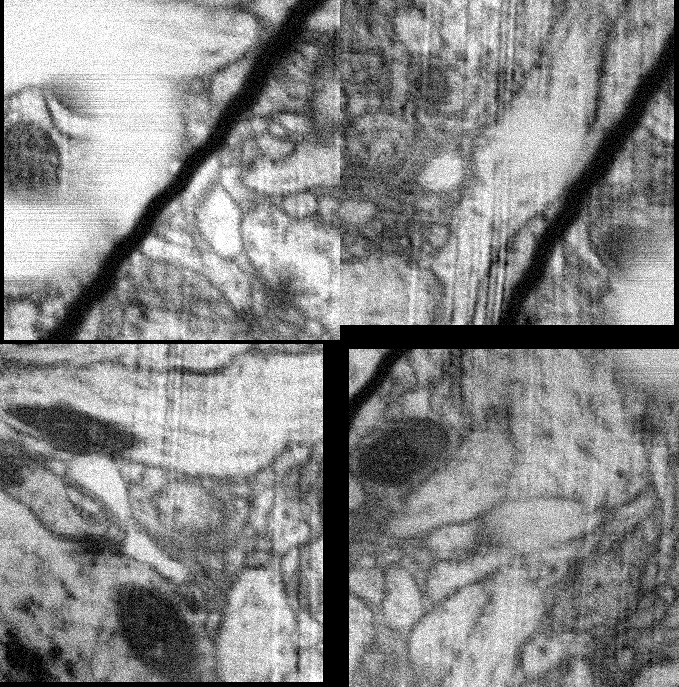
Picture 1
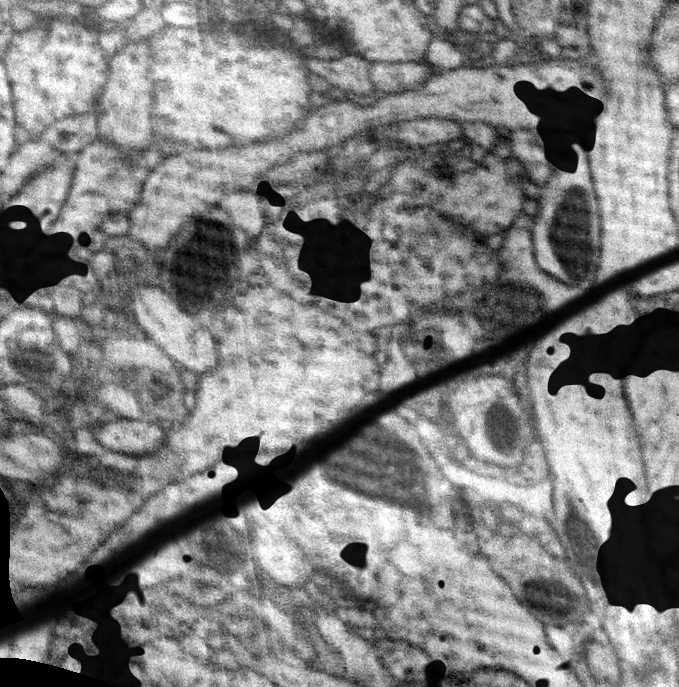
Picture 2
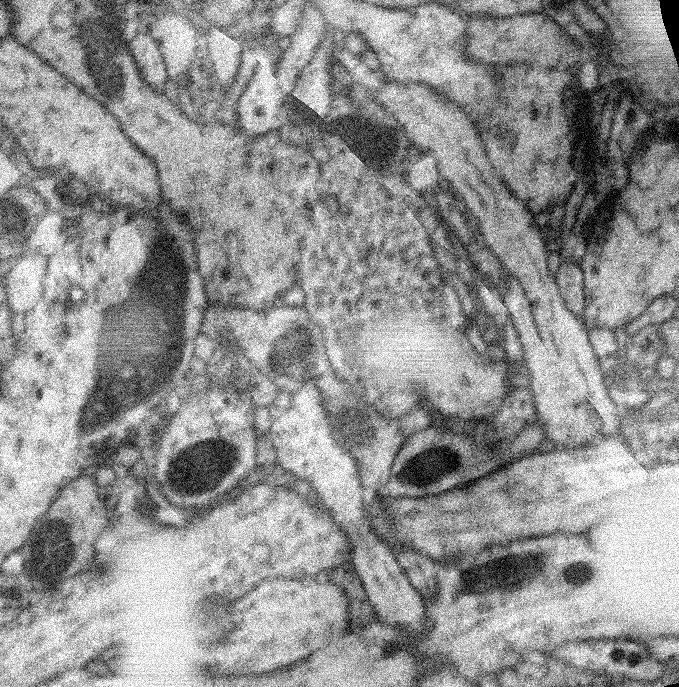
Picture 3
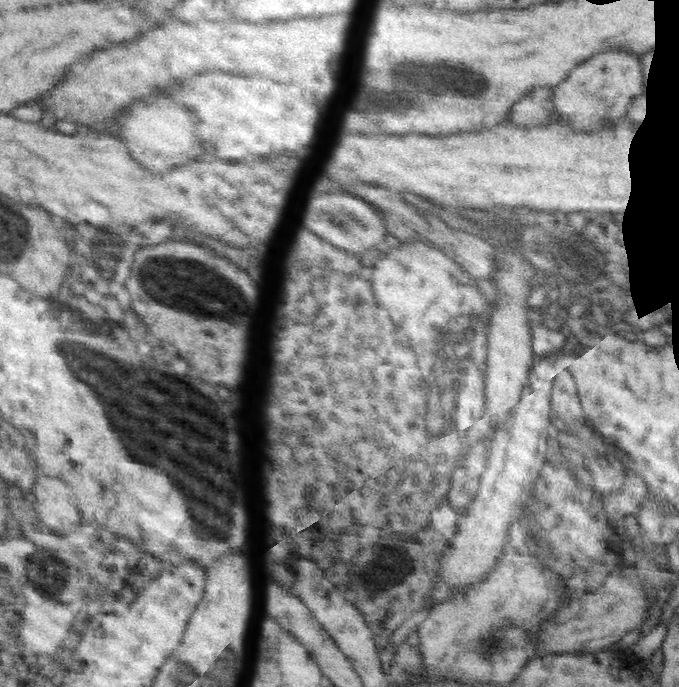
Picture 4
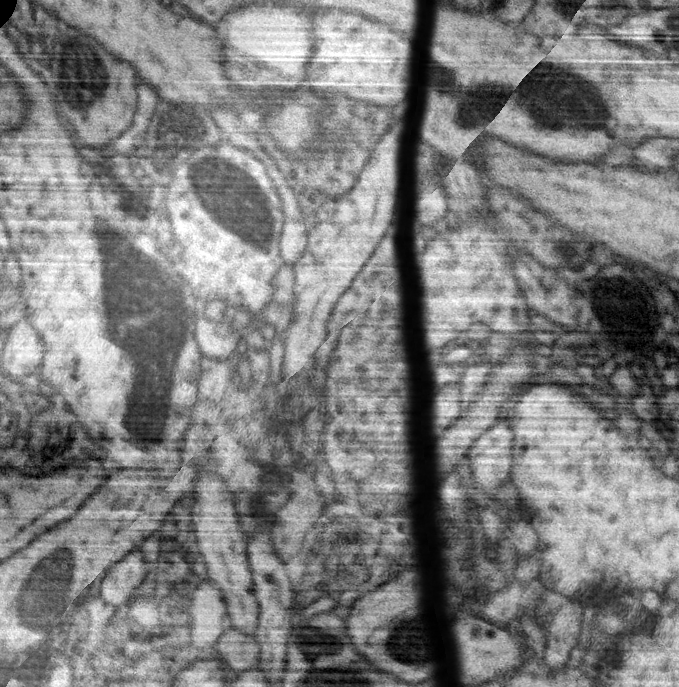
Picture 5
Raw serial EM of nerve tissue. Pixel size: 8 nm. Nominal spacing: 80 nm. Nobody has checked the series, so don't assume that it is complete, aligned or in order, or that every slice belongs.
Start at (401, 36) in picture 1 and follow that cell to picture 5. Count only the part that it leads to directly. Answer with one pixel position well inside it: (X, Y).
(22, 355)

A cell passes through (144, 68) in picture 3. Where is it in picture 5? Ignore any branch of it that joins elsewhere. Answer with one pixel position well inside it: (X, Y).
(120, 586)

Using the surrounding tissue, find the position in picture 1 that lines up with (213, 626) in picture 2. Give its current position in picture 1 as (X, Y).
(359, 103)

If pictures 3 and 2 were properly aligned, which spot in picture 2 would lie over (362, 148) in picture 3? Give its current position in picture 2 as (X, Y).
(209, 260)

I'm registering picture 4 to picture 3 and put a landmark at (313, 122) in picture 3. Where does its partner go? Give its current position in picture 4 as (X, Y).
(359, 560)

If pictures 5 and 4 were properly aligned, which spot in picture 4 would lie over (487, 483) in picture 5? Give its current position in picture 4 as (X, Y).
(574, 438)

